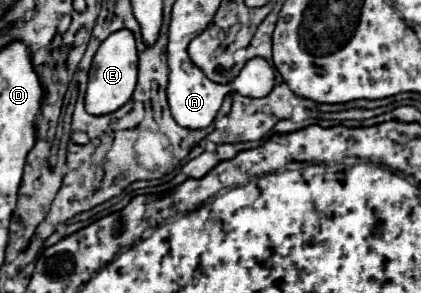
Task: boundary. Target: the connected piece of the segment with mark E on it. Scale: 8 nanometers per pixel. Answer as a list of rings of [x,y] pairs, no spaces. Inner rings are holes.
[[[119,30],[113,32],[107,40],[101,42],[91,70],[89,70],[89,84],[87,84],[87,94],[85,94],[85,110],[93,116],[103,116],[111,114],[117,108],[121,108],[133,94],[137,84],[137,48],[135,48],[135,38],[129,30]]]

